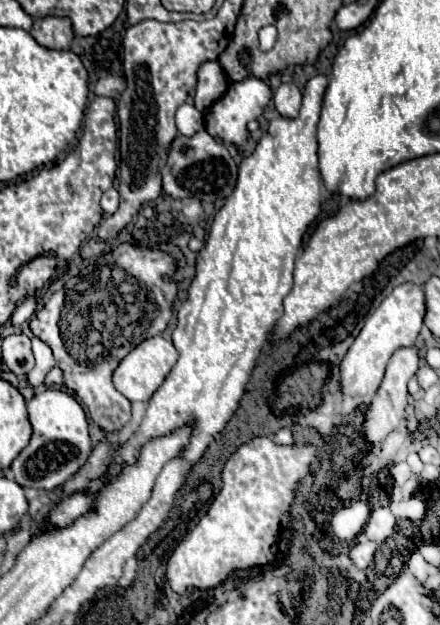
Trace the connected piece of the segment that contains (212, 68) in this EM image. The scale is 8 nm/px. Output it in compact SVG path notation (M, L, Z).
M205 62L199 68L199 84L195 94L195 108L199 112L205 112L221 94L225 94L229 86L229 80L225 78L225 72L221 70L219 62Z

